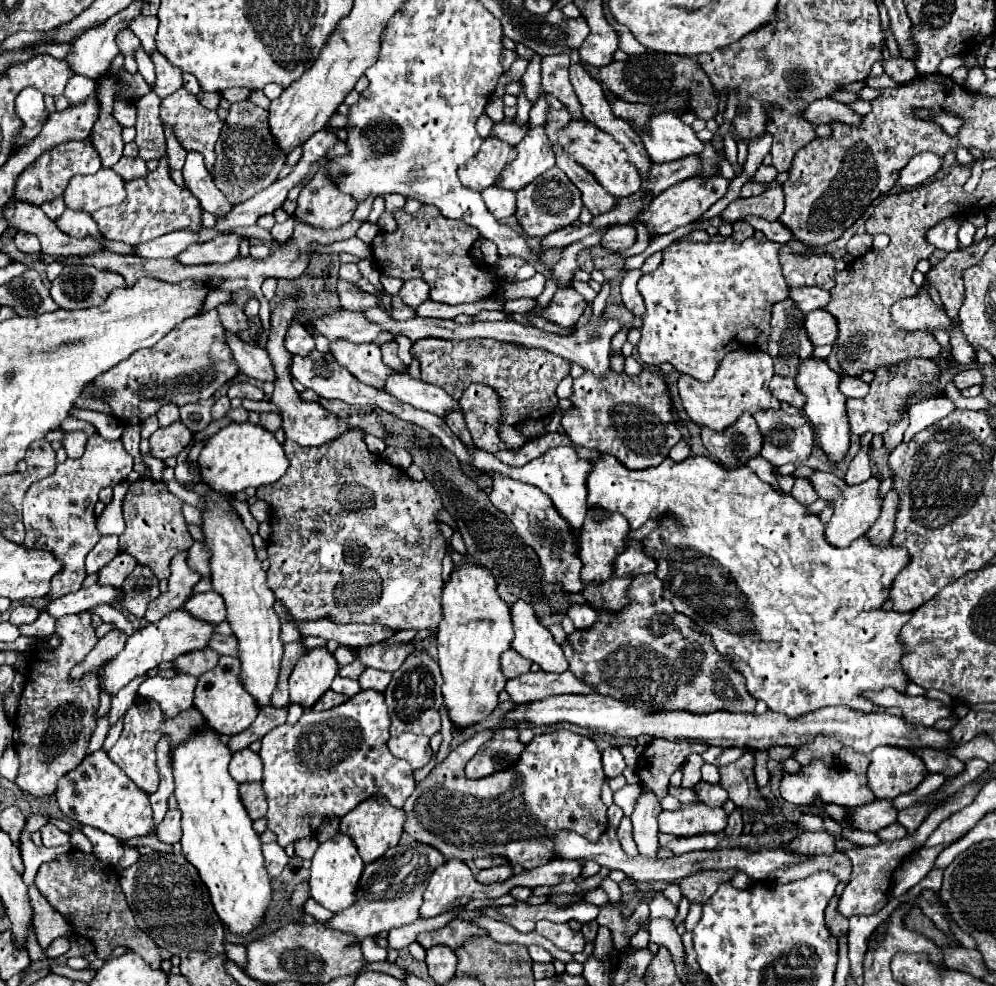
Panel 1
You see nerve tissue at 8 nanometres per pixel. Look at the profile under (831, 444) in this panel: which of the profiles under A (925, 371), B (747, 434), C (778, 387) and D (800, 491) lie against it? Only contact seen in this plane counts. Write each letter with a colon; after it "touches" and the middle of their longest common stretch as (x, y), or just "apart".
A: touches (847, 416)
B: apart
C: touches (800, 391)
D: apart

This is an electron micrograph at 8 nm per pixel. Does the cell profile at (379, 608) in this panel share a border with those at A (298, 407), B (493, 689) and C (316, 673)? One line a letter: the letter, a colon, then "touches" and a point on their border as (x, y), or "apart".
A: touches (317, 445)
B: touches (441, 610)
C: apart

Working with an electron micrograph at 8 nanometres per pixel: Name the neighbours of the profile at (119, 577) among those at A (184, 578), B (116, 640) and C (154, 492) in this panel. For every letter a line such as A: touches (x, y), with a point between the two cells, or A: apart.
A: apart
B: apart
C: touches (130, 555)

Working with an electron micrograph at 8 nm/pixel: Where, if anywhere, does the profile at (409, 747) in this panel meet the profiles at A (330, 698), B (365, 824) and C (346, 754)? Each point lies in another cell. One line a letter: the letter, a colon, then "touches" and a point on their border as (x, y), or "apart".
A: apart
B: apart
C: touches (398, 757)

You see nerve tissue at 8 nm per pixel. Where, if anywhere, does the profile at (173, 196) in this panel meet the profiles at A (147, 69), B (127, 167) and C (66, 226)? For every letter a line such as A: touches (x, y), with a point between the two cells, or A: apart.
A: apart
B: touches (138, 178)
C: touches (96, 224)

